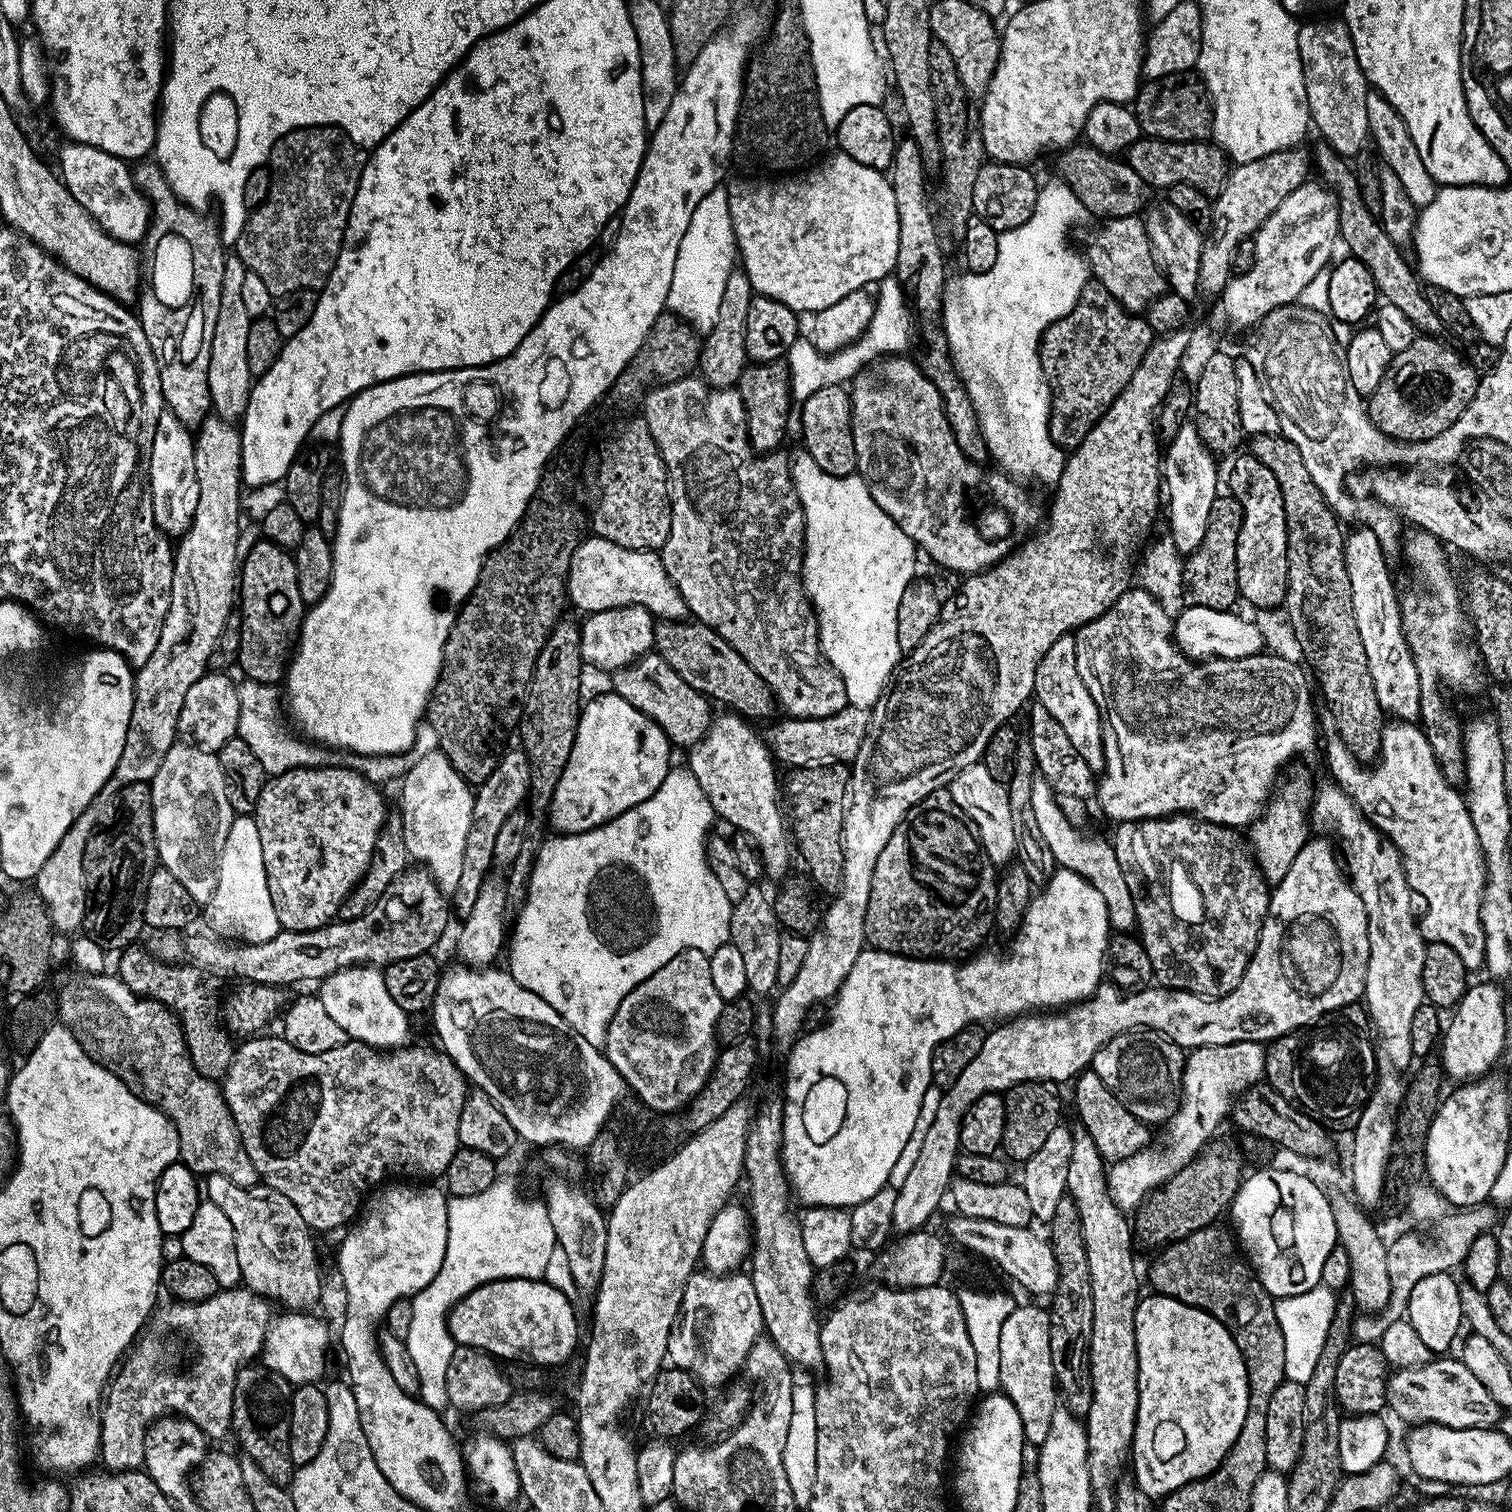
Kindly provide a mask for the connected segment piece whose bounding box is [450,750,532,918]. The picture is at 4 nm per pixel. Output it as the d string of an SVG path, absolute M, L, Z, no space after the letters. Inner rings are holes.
M522 750L505 751L504 757L494 766L494 774L486 778L474 792L474 810L470 822L470 834L466 834L466 858L462 858L462 874L458 878L458 886L450 893L450 908L457 917L463 918L474 910L474 902L478 898L478 890L486 887L484 880L488 876L488 868L493 867L494 838L498 838L498 829L502 822L510 818L510 814L521 811L528 800L528 788L532 785L528 756Z

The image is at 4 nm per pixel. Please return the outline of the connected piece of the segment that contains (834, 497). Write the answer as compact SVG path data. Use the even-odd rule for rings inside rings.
M866 486L860 488L803 488L798 490L800 504L804 507L804 570L802 579L804 581L804 592L812 604L812 611L816 614L816 630L820 635L820 652L824 655L825 661L831 664L832 669L842 678L846 698L849 705L854 708L866 708L871 710L878 702L878 698L883 696L888 681L892 679L892 673L896 670L896 665L902 659L902 653L898 646L898 602L902 602L902 590L917 575L916 556L918 549L914 541L874 502L870 490Z

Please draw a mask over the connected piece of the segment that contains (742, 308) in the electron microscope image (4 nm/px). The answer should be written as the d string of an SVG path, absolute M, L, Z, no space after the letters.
M733 267L730 278L726 278L722 302L718 306L718 318L714 318L714 330L706 333L700 345L698 376L709 388L736 388L739 385L740 376L749 363L746 350L746 314L750 314L753 295L752 283L743 267Z

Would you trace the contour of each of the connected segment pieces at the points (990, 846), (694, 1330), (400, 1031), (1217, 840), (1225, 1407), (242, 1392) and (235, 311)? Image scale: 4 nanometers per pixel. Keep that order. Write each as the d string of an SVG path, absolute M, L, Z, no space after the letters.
M983 762L966 766L948 785L946 791L952 795L954 802L962 806L962 810L970 818L970 822L976 828L976 834L980 838L980 845L984 853L990 858L990 862L997 866L1007 866L1013 863L1018 852L1018 837L1016 835L1016 819L1010 814L1010 798L1008 789L998 778L993 778L986 771Z
M737 1270L731 1274L693 1274L682 1294L680 1314L668 1339L667 1359L692 1376L705 1389L724 1384L743 1367L750 1350L764 1332L762 1306L754 1294L751 1275Z
M379 967L343 968L330 974L325 980L319 981L318 988L320 988L318 995L322 1006L326 1006L330 1018L334 1018L334 1022L338 1022L338 1026L342 1026L342 1030L347 1034L349 1040L369 1044L370 1047L377 1050L395 1050L407 1041L404 1039L408 1036L409 1013L404 1012L402 1006L398 1006L398 1002L394 1002L394 998L390 998L390 990L386 990L384 973Z
M1191 814L1160 816L1156 820L1125 820L1117 823L1115 828L1116 836L1111 837L1112 848L1116 851L1118 866L1122 866L1126 886L1130 886L1130 898L1134 898L1136 928L1140 941L1144 943L1146 954L1150 954L1150 966L1155 983L1161 988L1176 988L1179 992L1193 992L1209 998L1233 992L1238 982L1242 982L1242 974L1246 974L1246 966L1258 946L1270 899L1270 885L1256 865L1249 841L1235 828L1227 828L1224 824L1212 824L1209 820L1201 820L1200 817Z
M1159 1294L1145 1295L1136 1307L1136 1353L1138 1354L1138 1414L1136 1415L1136 1429L1132 1439L1130 1453L1130 1472L1134 1483L1145 1497L1157 1496L1163 1498L1174 1490L1186 1486L1190 1482L1209 1476L1228 1456L1228 1451L1234 1446L1234 1438L1238 1438L1238 1430L1242 1430L1242 1421L1246 1419L1248 1409L1248 1375L1242 1354L1226 1326L1218 1322L1209 1312L1195 1308L1189 1304L1178 1302L1172 1296Z
M252 1362L241 1368L234 1382L234 1406L232 1407L231 1431L240 1439L243 1455L254 1458L275 1484L287 1485L292 1479L294 1465L288 1453L290 1438L290 1402L293 1385L280 1375L264 1367L260 1362Z
M232 254L225 259L222 298L218 302L218 322L214 322L214 342L210 346L210 398L213 409L229 422L243 417L254 383L250 366L246 362L246 342L254 319L246 310L246 302L242 299L242 282L246 282L247 273L248 269L239 256Z

